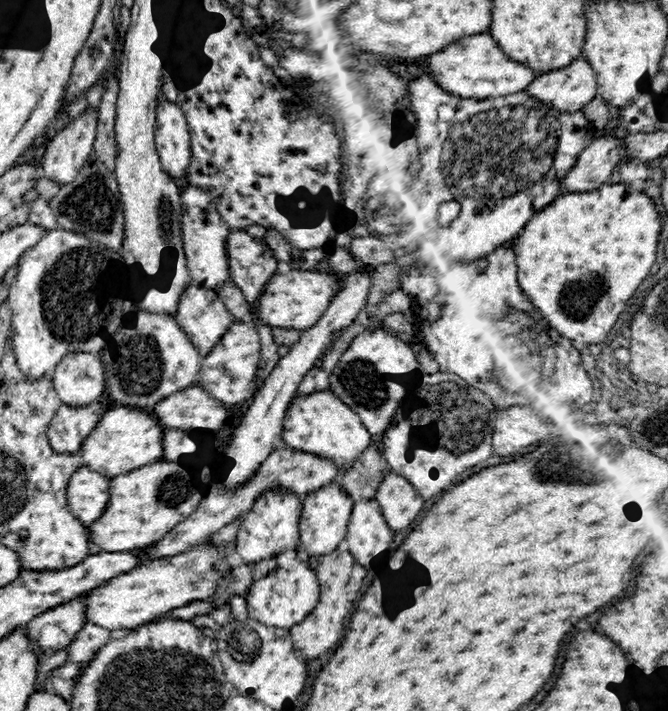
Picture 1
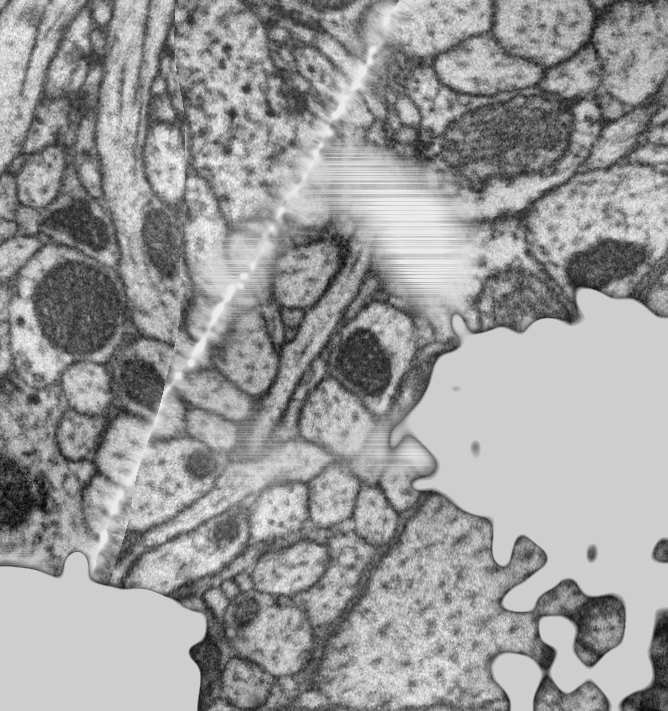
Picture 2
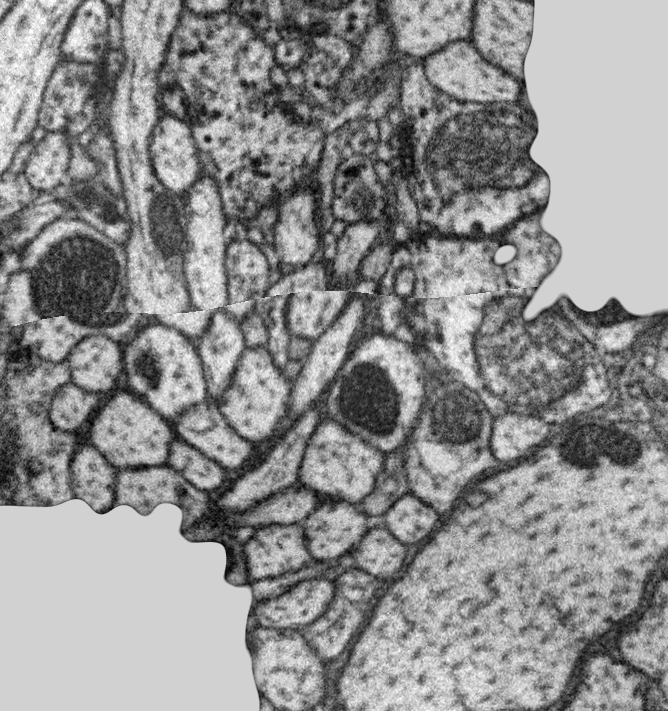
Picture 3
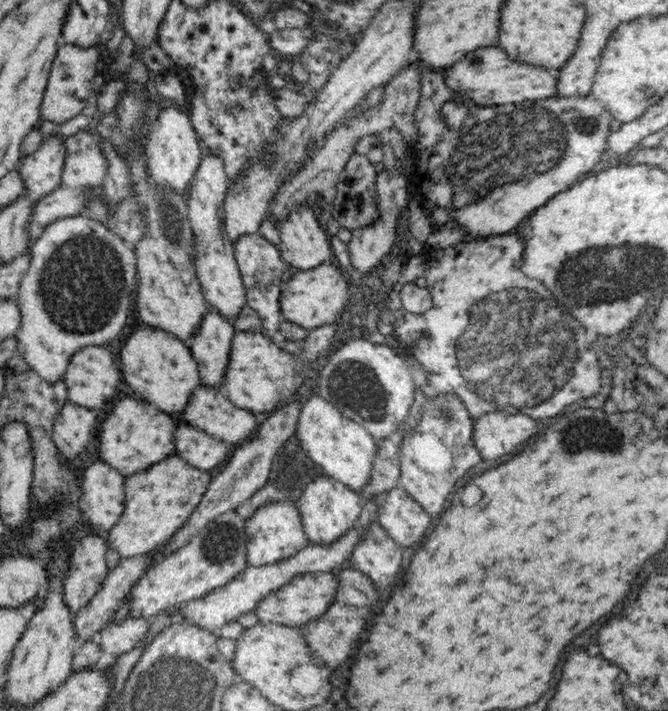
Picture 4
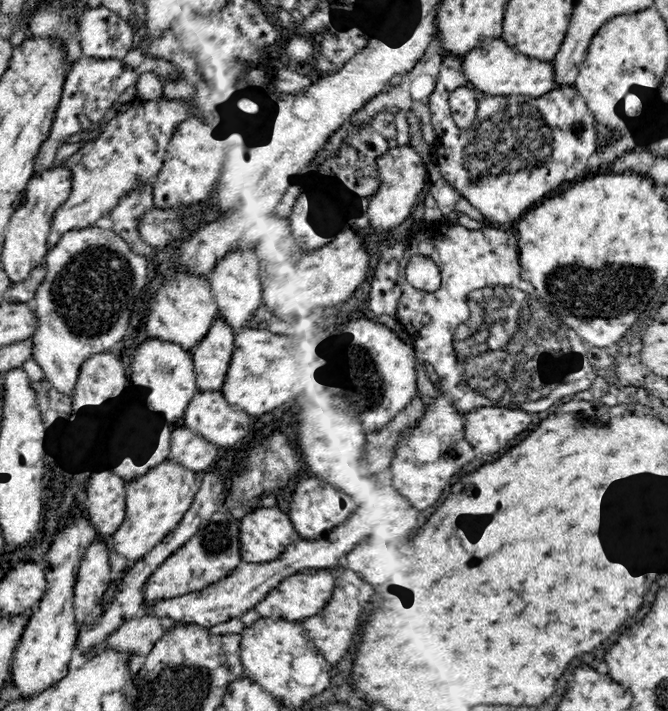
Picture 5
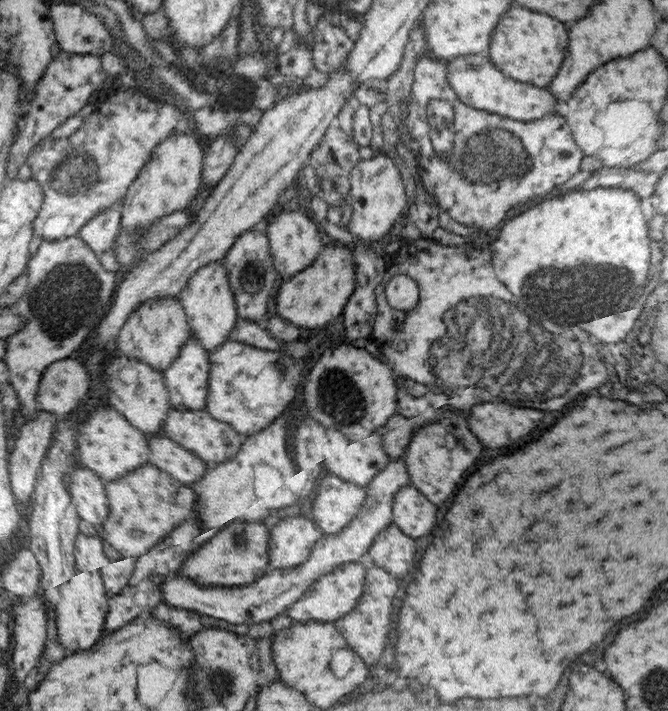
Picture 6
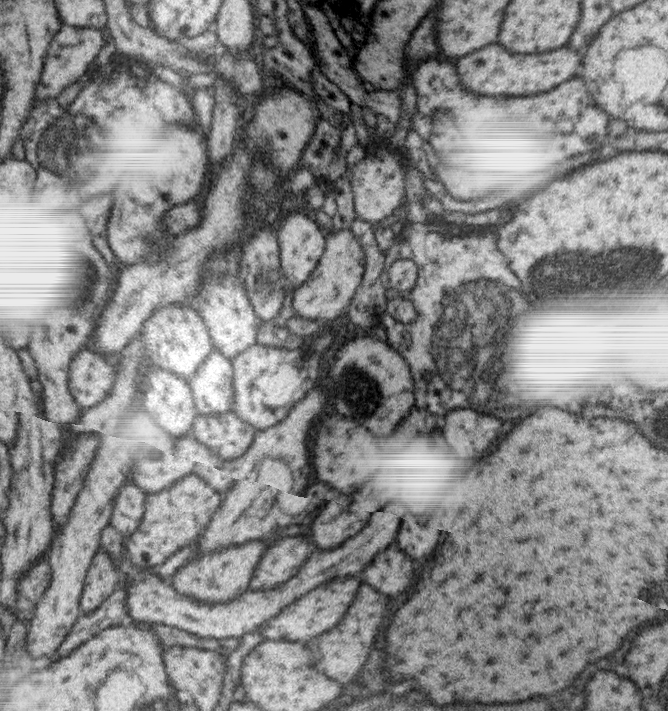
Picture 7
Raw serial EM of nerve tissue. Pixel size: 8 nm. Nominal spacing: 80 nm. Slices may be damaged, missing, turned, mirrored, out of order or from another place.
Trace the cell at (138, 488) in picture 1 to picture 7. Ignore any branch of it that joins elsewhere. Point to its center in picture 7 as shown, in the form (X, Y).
(172, 520)

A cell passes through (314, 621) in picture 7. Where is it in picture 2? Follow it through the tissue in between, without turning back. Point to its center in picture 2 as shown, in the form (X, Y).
(292, 569)

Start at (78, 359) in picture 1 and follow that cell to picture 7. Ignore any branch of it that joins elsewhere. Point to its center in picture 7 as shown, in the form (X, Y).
(92, 376)

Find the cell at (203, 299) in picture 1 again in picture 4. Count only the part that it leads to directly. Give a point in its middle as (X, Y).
(211, 346)

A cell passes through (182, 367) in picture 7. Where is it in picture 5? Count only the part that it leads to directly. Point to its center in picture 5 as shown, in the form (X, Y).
(183, 311)

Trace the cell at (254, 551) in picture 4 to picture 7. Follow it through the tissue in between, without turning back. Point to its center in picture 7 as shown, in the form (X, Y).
(283, 559)

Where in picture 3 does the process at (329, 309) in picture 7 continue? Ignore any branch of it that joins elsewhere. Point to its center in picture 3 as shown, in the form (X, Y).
(317, 300)

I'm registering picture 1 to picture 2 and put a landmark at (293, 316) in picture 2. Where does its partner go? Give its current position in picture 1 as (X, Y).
(289, 332)

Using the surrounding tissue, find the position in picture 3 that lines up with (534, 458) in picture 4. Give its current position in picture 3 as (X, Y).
(546, 461)

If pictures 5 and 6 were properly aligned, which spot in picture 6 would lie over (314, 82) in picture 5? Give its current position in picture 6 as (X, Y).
(301, 95)

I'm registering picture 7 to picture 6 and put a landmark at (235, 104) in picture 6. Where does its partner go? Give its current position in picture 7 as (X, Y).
(227, 86)

